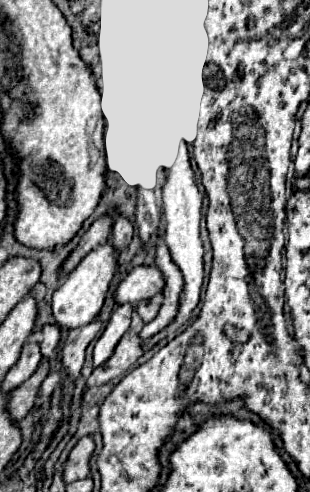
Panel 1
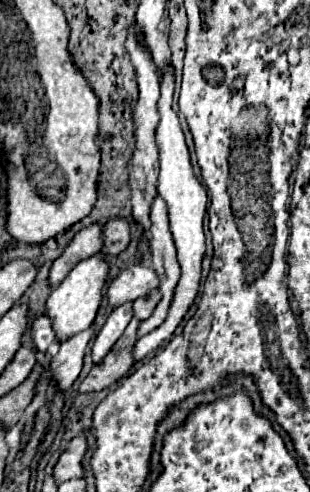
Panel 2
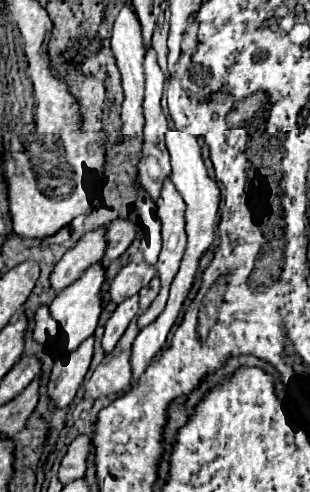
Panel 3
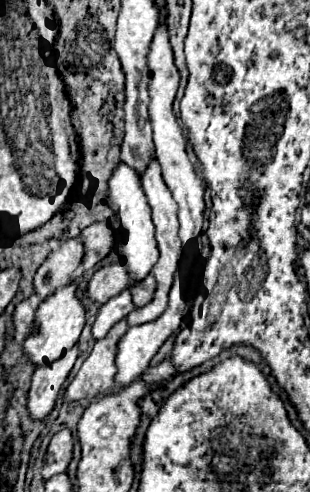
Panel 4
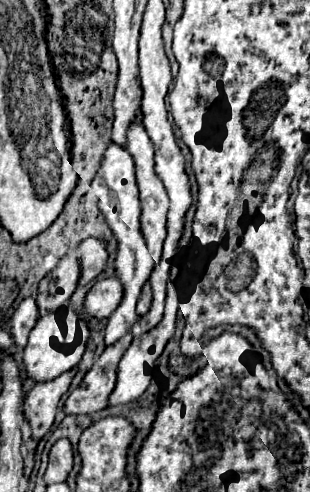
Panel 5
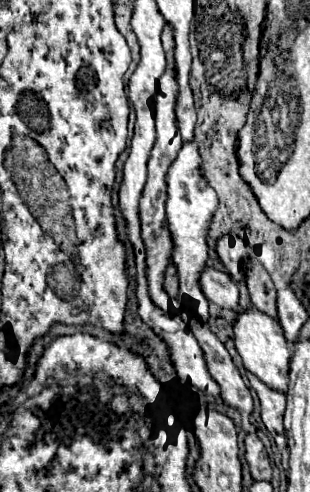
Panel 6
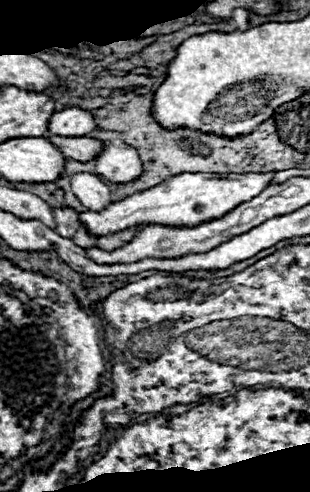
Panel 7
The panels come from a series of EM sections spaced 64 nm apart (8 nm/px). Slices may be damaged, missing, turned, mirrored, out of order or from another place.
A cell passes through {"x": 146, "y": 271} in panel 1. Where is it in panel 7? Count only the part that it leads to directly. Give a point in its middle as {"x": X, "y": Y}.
{"x": 92, "y": 194}

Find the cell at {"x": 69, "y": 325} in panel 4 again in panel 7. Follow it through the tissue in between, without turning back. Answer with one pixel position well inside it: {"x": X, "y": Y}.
{"x": 36, "y": 160}

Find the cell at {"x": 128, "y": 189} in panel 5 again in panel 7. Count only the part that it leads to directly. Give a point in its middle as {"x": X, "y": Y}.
{"x": 186, "y": 200}

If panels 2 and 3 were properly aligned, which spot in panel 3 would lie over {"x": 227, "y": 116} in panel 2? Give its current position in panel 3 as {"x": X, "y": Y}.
{"x": 216, "y": 115}

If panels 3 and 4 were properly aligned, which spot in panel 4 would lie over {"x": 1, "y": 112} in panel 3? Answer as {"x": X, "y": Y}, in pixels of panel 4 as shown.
{"x": 14, "y": 113}

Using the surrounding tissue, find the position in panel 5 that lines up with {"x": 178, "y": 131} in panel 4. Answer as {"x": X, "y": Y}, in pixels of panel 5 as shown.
{"x": 169, "y": 124}

